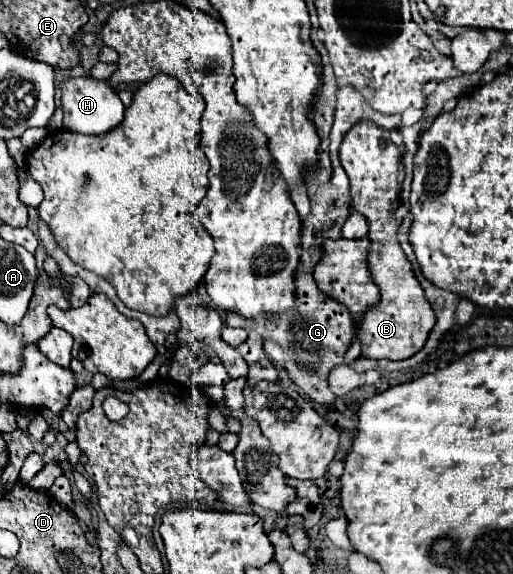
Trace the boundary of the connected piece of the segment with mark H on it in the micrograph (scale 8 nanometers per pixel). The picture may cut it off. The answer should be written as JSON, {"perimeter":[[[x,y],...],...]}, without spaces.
{"perimeter":[[[69,78],[61,86],[63,86],[63,110],[65,110],[63,128],[65,130],[99,136],[115,130],[123,122],[125,106],[119,100],[117,92],[107,86],[107,82],[99,82],[93,78]]]}

